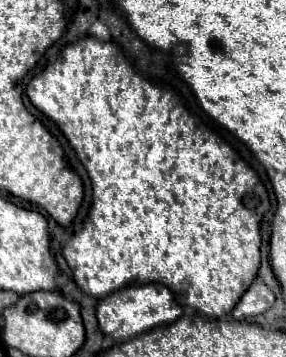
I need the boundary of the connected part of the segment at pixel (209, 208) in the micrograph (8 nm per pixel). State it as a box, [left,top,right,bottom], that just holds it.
[26,37,270,319]

